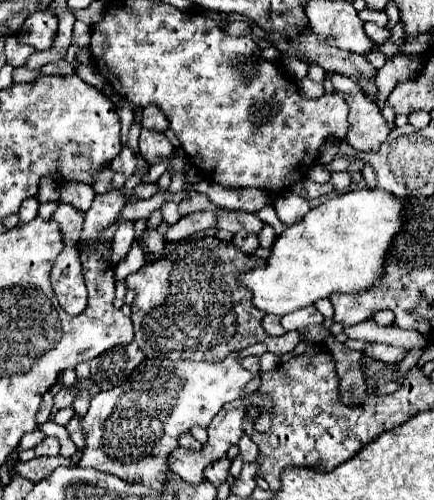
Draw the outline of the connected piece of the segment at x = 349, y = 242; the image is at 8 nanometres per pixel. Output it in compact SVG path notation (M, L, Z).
M385 189L335 195L277 237L265 265L243 273L239 283L253 291L253 305L257 309L273 315L287 315L309 307L333 293L357 295L369 291L383 277L393 237L401 233L409 205L411 201L393 197Z

